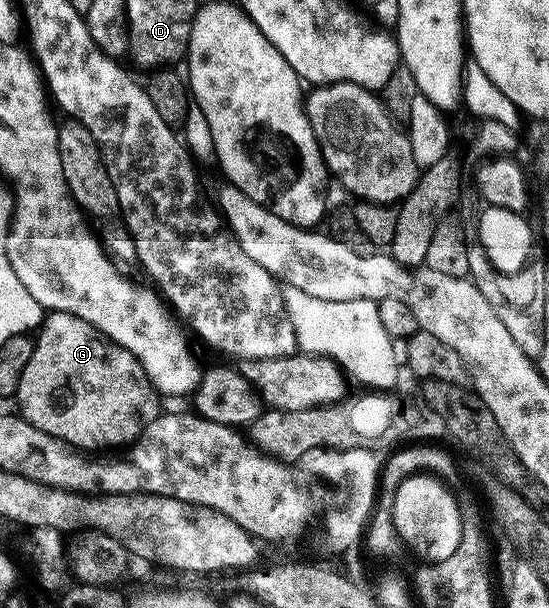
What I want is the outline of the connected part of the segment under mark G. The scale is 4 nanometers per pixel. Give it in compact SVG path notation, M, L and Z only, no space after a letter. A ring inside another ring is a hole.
M59 310L43 317L36 337L38 339L34 342L34 351L23 364L22 375L18 378L17 409L20 417L32 424L32 428L40 428L40 432L79 451L106 450L109 446L129 447L137 443L147 424L160 413L160 395L148 380L140 360L136 360L132 352L111 342L92 324Z

